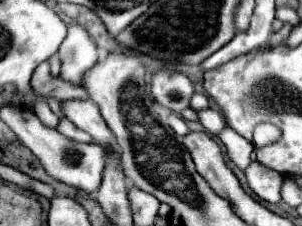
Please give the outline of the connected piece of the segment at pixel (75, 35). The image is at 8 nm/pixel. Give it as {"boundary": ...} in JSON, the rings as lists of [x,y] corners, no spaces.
{"boundary":[[[79,23],[69,25],[69,33],[59,47],[59,59],[63,63],[61,77],[79,85],[85,71],[97,63],[97,47],[85,27]]]}

